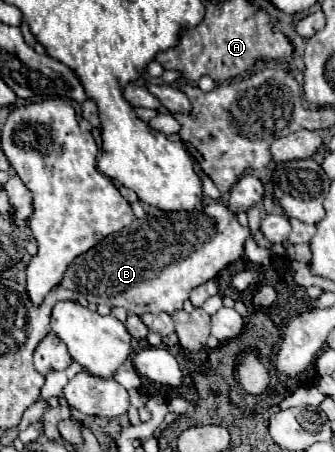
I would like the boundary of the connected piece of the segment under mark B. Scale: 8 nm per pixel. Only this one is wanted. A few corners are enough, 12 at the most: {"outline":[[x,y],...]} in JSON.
{"outline":[[219,202],[147,216],[59,286],[131,314],[183,308],[243,256]]}

